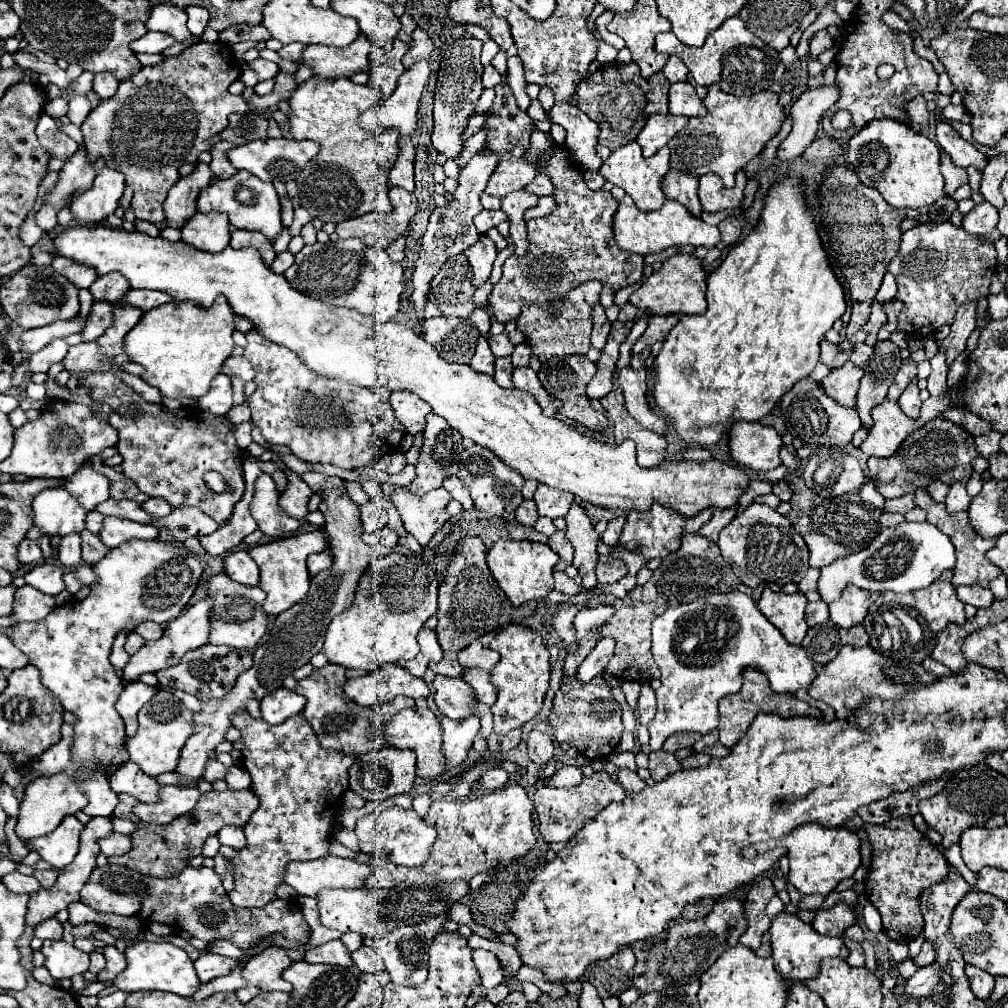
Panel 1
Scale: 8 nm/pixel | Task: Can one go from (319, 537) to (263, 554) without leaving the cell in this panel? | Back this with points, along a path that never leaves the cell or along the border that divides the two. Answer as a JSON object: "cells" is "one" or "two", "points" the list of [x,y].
{"cells":"one","points":[[289,544]]}

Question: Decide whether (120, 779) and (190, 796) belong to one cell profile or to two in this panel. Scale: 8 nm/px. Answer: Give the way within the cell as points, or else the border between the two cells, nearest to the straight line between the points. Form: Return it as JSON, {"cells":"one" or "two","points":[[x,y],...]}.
{"cells":"two","points":[[140,802],[155,803],[159,799],[158,793],[160,792],[161,786]]}

